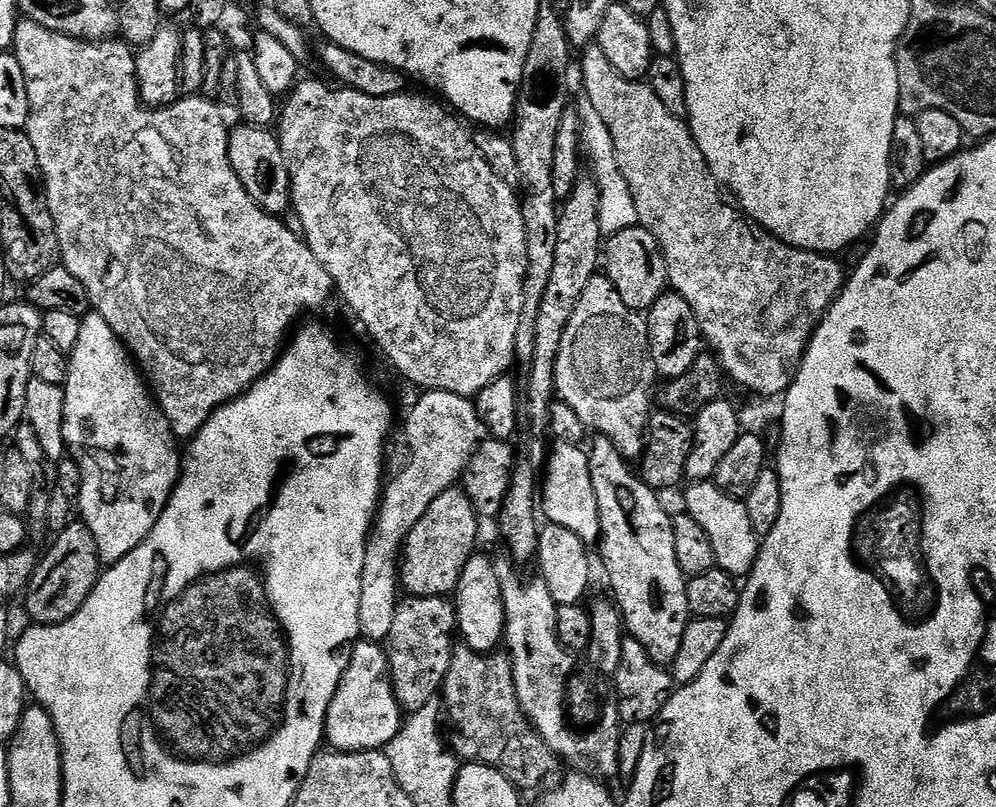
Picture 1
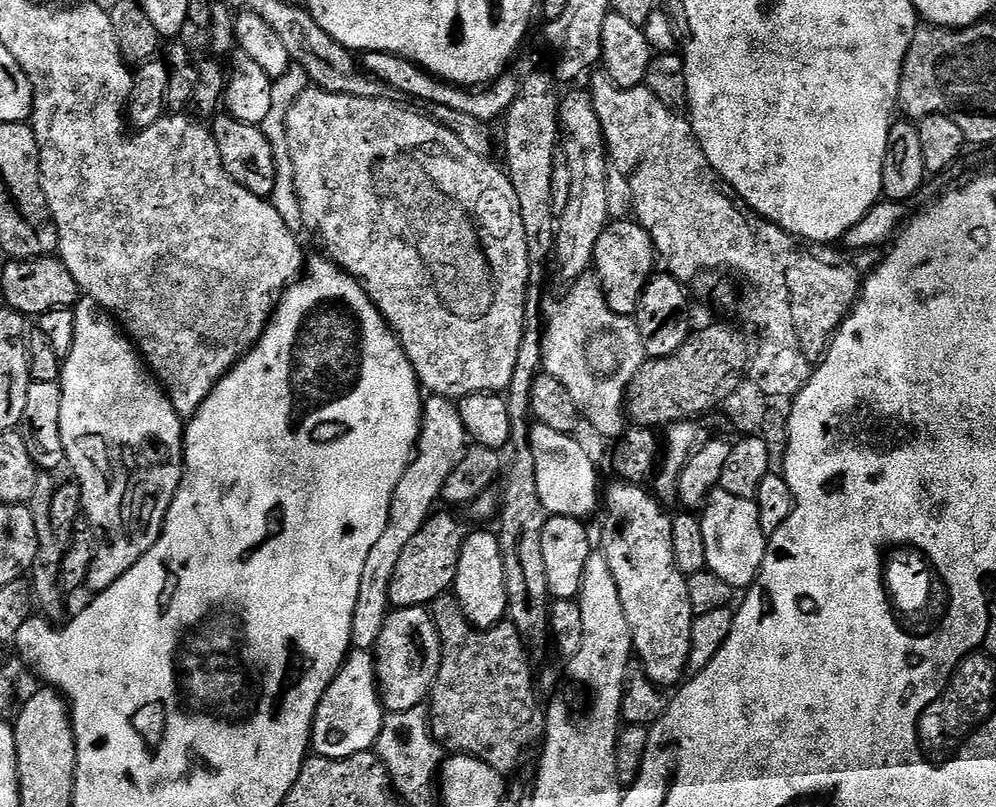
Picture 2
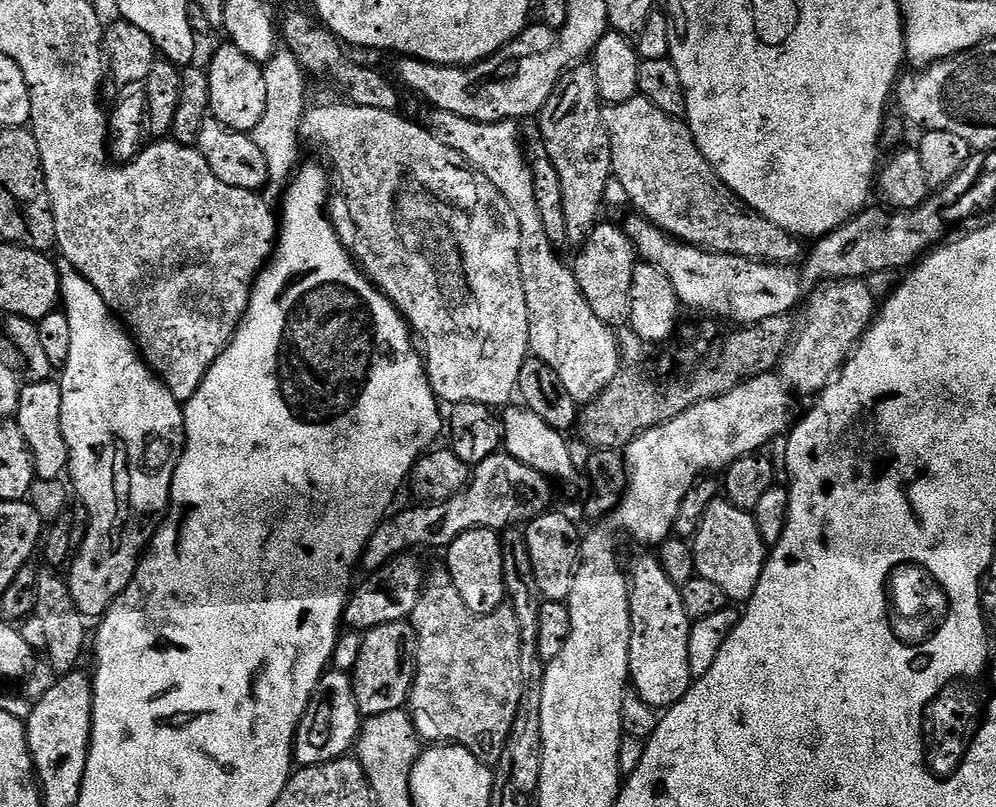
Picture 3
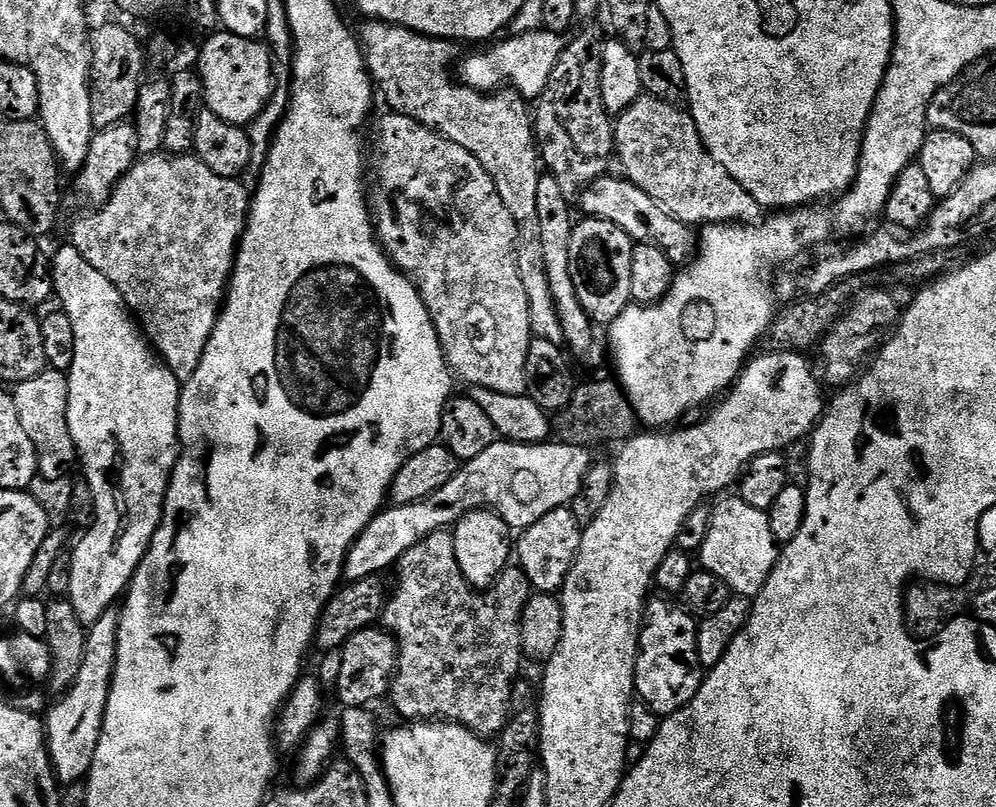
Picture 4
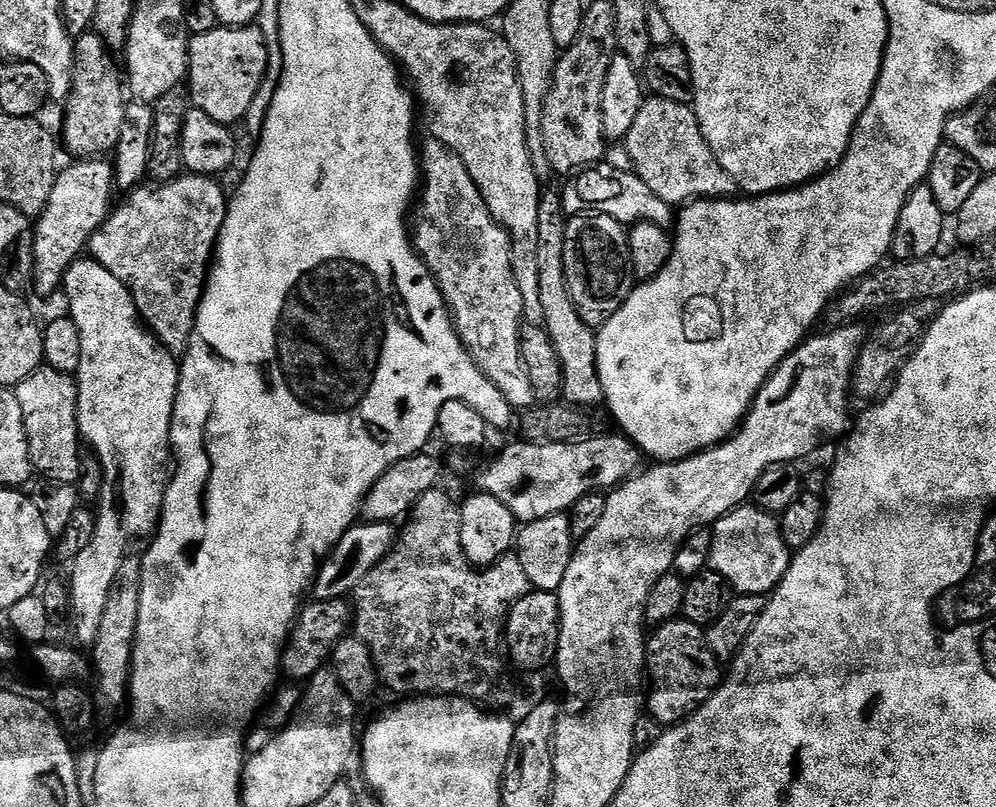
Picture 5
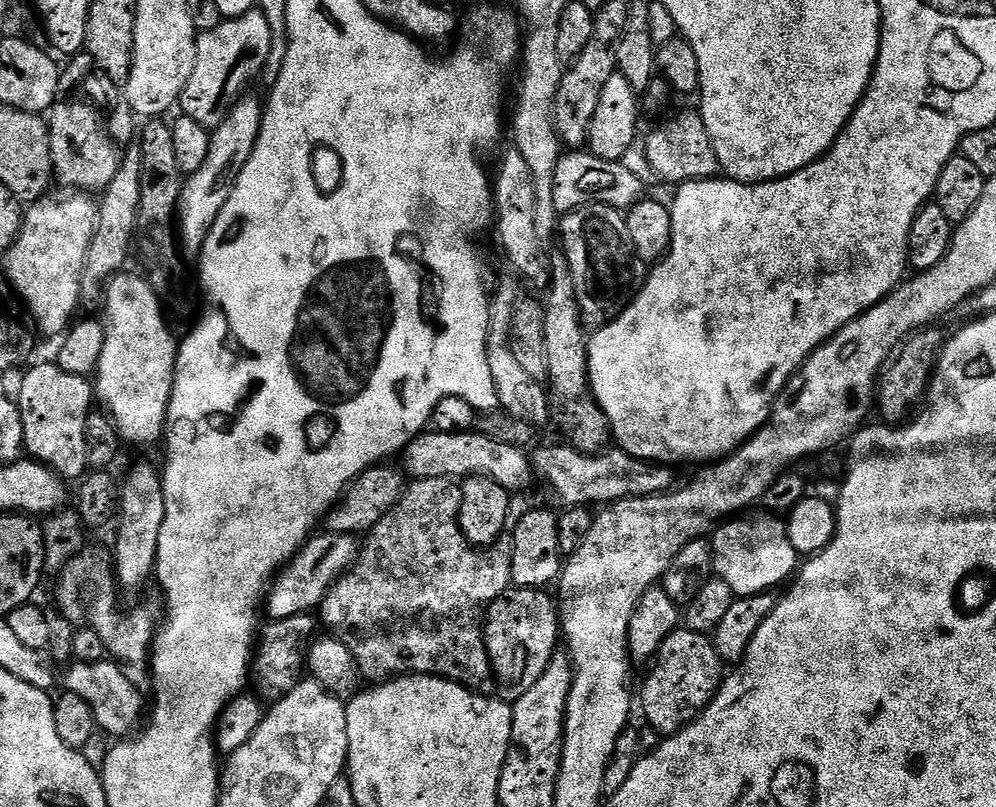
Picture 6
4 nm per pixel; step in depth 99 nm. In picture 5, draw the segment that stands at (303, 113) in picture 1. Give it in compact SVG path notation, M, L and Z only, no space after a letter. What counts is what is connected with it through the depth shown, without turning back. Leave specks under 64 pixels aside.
M428 138L425 141L422 144L423 188L410 216L412 246L439 284L444 303L452 313L452 323L464 347L472 355L472 361L484 371L484 376L490 378L490 382L494 382L494 386L498 386L498 390L502 390L506 402L510 402L514 410L527 410L537 403L537 398L520 353L524 307L522 290L518 290L512 269L512 238L490 214L478 186L474 186L474 178L470 178L470 170L462 166L462 158L458 158L458 154L451 152L438 140Z

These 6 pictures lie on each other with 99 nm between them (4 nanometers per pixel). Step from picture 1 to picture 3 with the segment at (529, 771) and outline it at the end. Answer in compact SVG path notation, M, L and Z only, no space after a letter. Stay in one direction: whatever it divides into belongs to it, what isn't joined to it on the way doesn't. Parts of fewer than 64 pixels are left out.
M440 570L427 577L422 594L410 617L416 629L418 662L412 693L408 695L407 711L412 713L416 730L428 742L451 742L469 748L485 762L495 762L504 753L510 730L520 713L524 693L522 678L522 630L518 614L511 606L501 606L485 616L476 616L462 602L458 586L447 570Z

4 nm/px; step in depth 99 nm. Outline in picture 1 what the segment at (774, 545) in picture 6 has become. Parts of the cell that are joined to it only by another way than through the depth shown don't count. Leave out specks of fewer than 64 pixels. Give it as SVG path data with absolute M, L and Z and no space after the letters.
M692 482L687 487L683 511L694 518L702 530L706 530L706 538L710 538L710 546L714 546L716 567L734 578L747 577L758 558L762 543L754 526L750 526L747 503L737 500L735 496L727 496L715 482Z

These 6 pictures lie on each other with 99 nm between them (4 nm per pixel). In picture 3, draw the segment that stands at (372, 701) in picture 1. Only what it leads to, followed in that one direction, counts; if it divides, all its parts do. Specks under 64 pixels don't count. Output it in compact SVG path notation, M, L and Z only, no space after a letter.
M341 670L325 672L316 687L316 695L304 711L304 717L296 731L295 763L300 768L309 768L349 755L353 751L356 739L360 737L361 723L362 713L356 701L351 675Z

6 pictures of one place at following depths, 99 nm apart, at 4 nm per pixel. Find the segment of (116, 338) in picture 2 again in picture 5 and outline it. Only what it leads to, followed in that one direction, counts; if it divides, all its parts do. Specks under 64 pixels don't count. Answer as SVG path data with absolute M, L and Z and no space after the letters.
M81 258L75 261L68 268L64 275L62 285L63 291L66 290L66 296L70 304L70 318L78 326L79 333L82 337L82 362L80 363L80 371L75 373L74 379L80 389L78 404L78 426L80 427L80 438L85 445L88 444L91 451L100 460L102 470L104 471L104 488L101 491L98 501L98 515L96 518L96 529L94 530L94 538L90 538L90 542L86 546L86 550L82 550L82 554L78 554L78 558L71 565L72 580L70 579L70 591L72 593L72 607L70 609L70 621L76 627L77 645L84 644L90 646L98 638L98 630L102 627L102 614L106 614L106 602L110 602L110 594L116 586L116 579L120 577L120 571L124 565L124 561L129 559L132 543L140 540L143 536L151 537L155 533L160 523L160 512L164 509L164 495L168 489L168 481L170 479L170 441L172 439L172 415L174 414L174 406L176 405L176 395L178 394L178 382L180 381L180 364L177 357L169 352L156 336L145 326L137 304L133 298L132 292L112 272L106 270L104 266L91 258Z

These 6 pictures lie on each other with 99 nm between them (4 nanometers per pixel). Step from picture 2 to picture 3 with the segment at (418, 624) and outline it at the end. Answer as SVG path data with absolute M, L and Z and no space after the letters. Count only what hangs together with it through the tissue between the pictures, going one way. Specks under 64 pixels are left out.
M399 620L367 629L363 637L362 650L358 650L358 660L350 671L361 713L365 717L370 717L404 708L408 702L408 695L412 693L416 677L418 662L416 629L408 620Z

